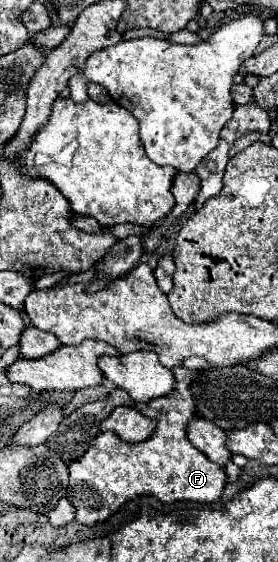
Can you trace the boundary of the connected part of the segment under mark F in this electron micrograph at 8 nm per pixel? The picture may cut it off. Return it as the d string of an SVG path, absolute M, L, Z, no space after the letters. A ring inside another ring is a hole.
M177 366L173 372L177 380L175 392L165 398L151 400L139 408L145 416L157 420L157 430L149 440L139 444L125 444L117 434L103 432L95 438L81 460L69 464L69 486L65 496L75 506L79 524L93 526L97 524L95 522L103 522L119 512L129 500L143 494L155 496L163 504L179 500L215 502L221 498L227 482L225 470L199 452L185 434L189 420L197 418L193 394L189 392L189 384L193 384L197 370Z

